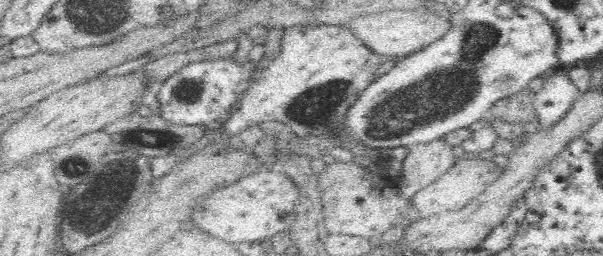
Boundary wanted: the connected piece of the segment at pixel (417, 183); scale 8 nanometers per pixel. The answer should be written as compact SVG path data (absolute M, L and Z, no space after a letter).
M443 137L412 145L403 160L402 176L395 183L398 190L405 199L413 198L413 194L427 188L453 166L453 156L453 146Z

